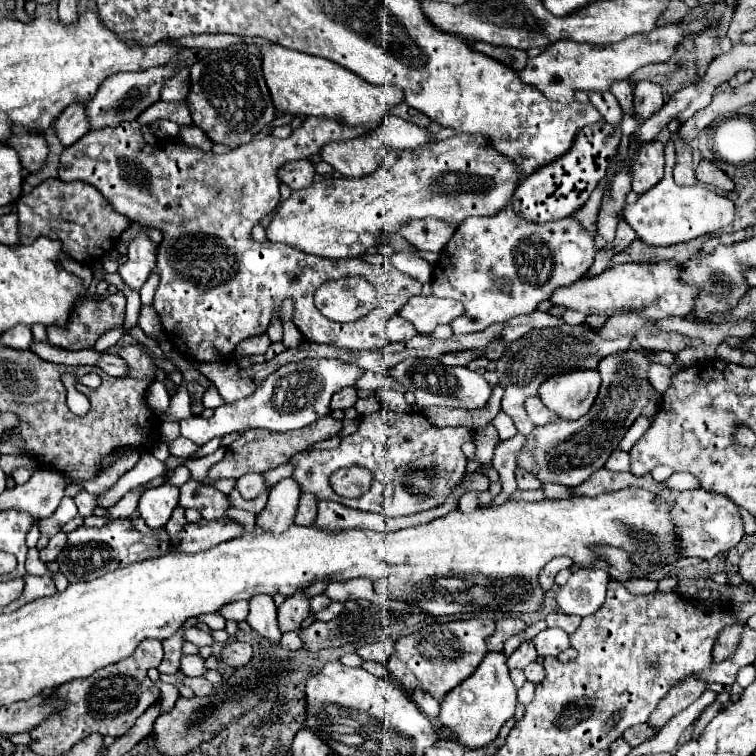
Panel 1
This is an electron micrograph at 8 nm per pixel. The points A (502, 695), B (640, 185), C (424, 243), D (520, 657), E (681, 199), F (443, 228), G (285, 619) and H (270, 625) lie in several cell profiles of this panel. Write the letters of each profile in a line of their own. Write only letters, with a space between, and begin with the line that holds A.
A
B
C F
D
E
G
H

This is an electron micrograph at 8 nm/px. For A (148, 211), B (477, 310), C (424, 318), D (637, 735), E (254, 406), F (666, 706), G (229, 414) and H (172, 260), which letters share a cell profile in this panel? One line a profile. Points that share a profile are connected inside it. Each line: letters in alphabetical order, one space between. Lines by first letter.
A H
B
C
D
E G
F

